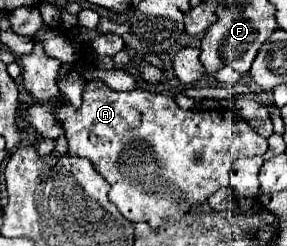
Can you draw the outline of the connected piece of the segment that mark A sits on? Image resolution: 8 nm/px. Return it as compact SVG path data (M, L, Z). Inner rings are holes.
M34 40L32 54L22 56L22 84L30 98L40 106L50 106L52 114L64 128L68 140L68 154L86 158L94 164L96 172L104 176L110 184L110 202L124 214L130 222L148 222L152 228L158 228L166 218L180 218L194 204L208 200L218 188L230 184L230 168L238 158L262 156L268 150L268 140L254 132L246 120L236 116L230 108L212 108L212 110L180 110L172 96L154 94L154 92L116 92L108 88L102 80L86 80L82 92L82 106L76 108L70 102L62 100L58 88L58 74L64 66L58 58L48 58L44 54L44 44Z

